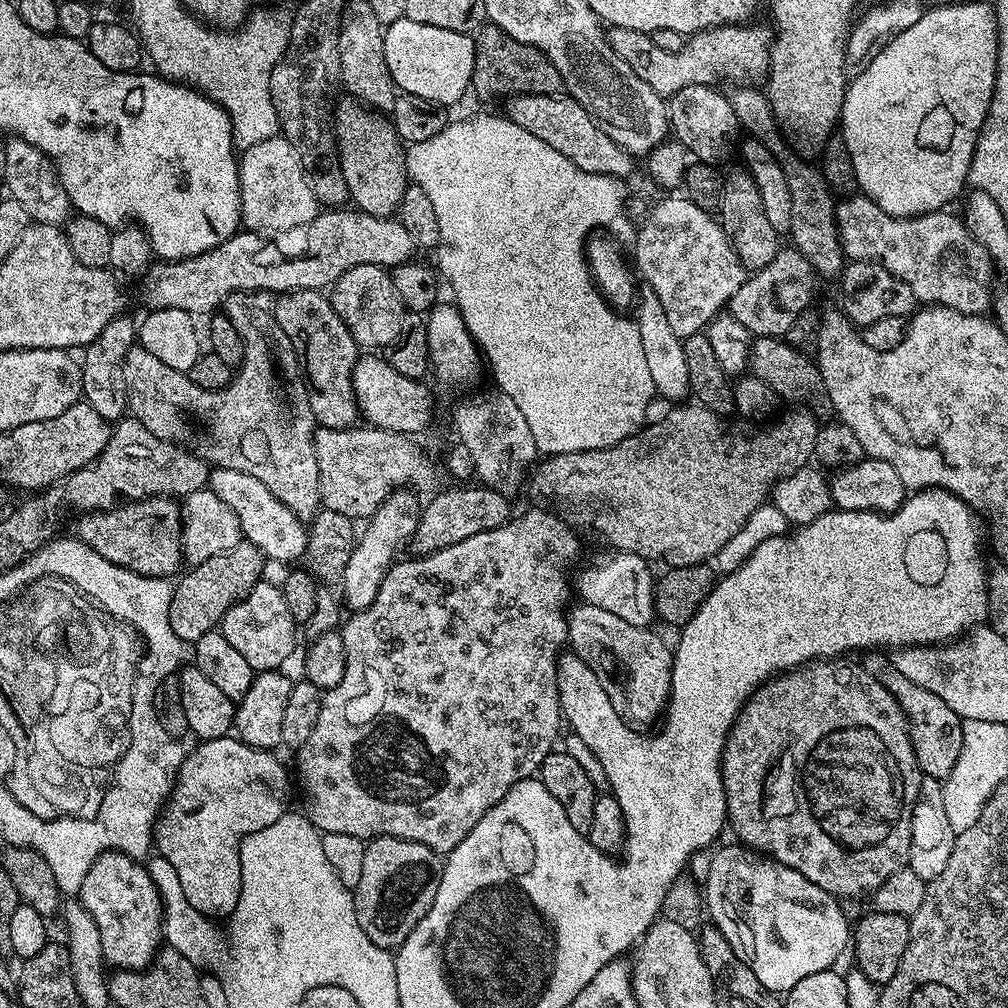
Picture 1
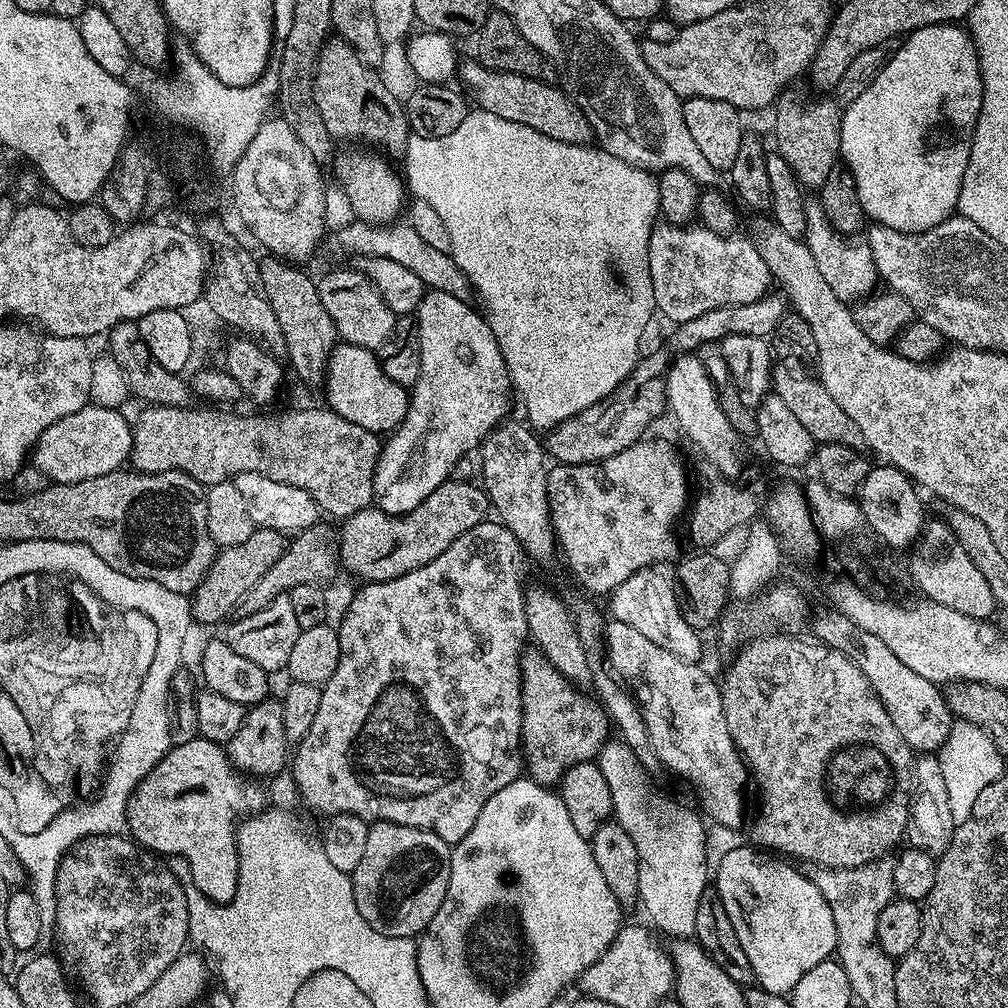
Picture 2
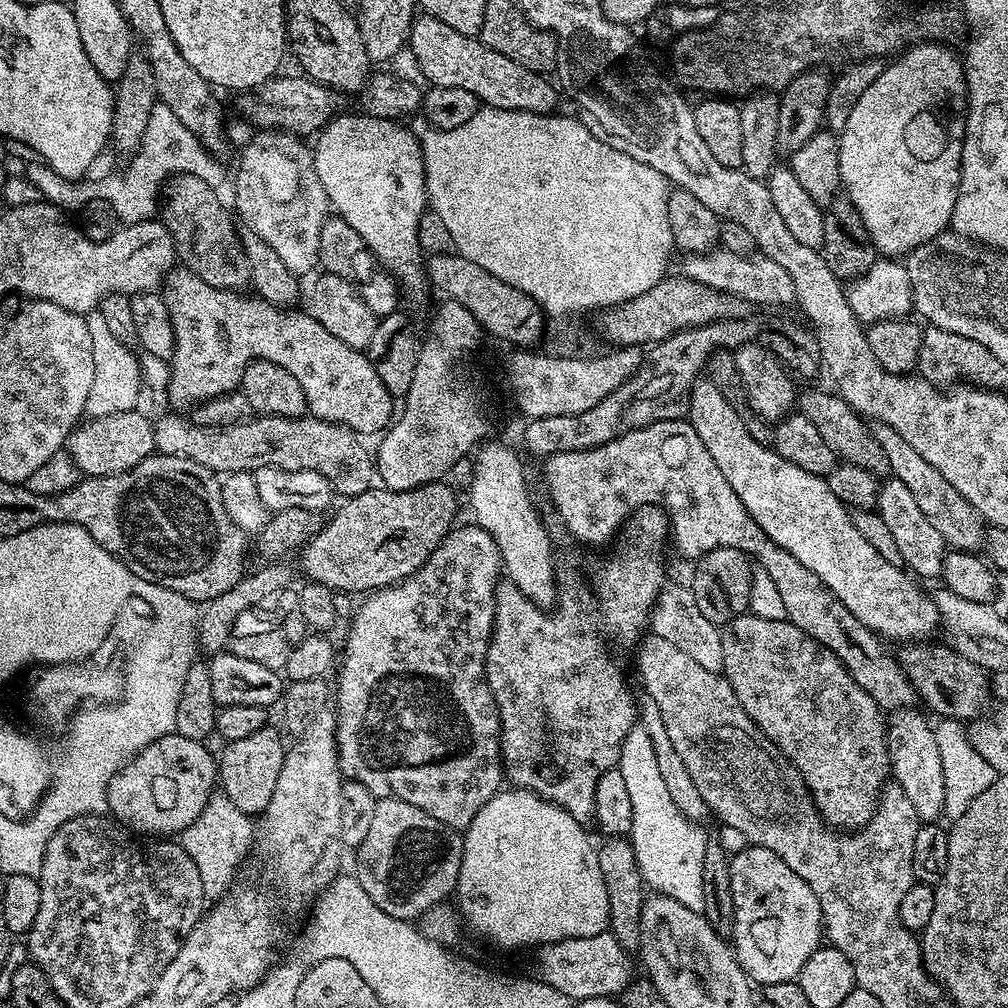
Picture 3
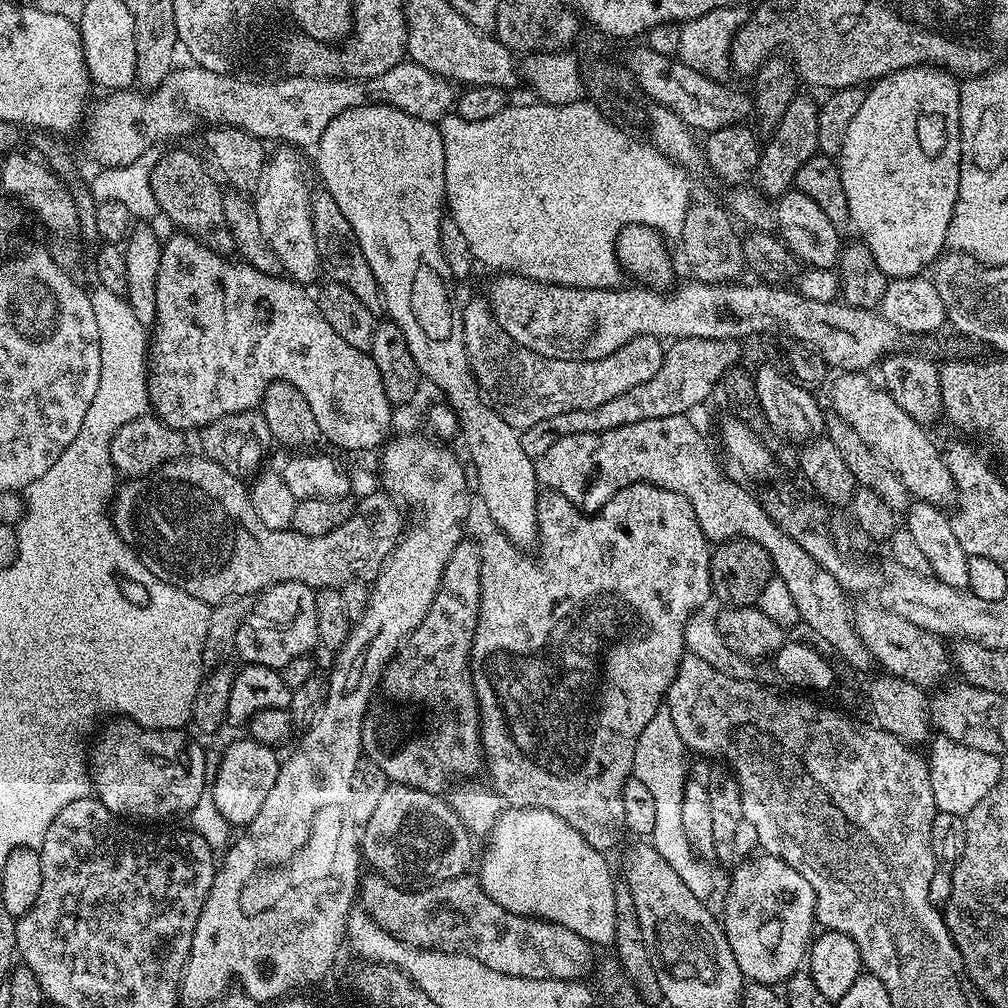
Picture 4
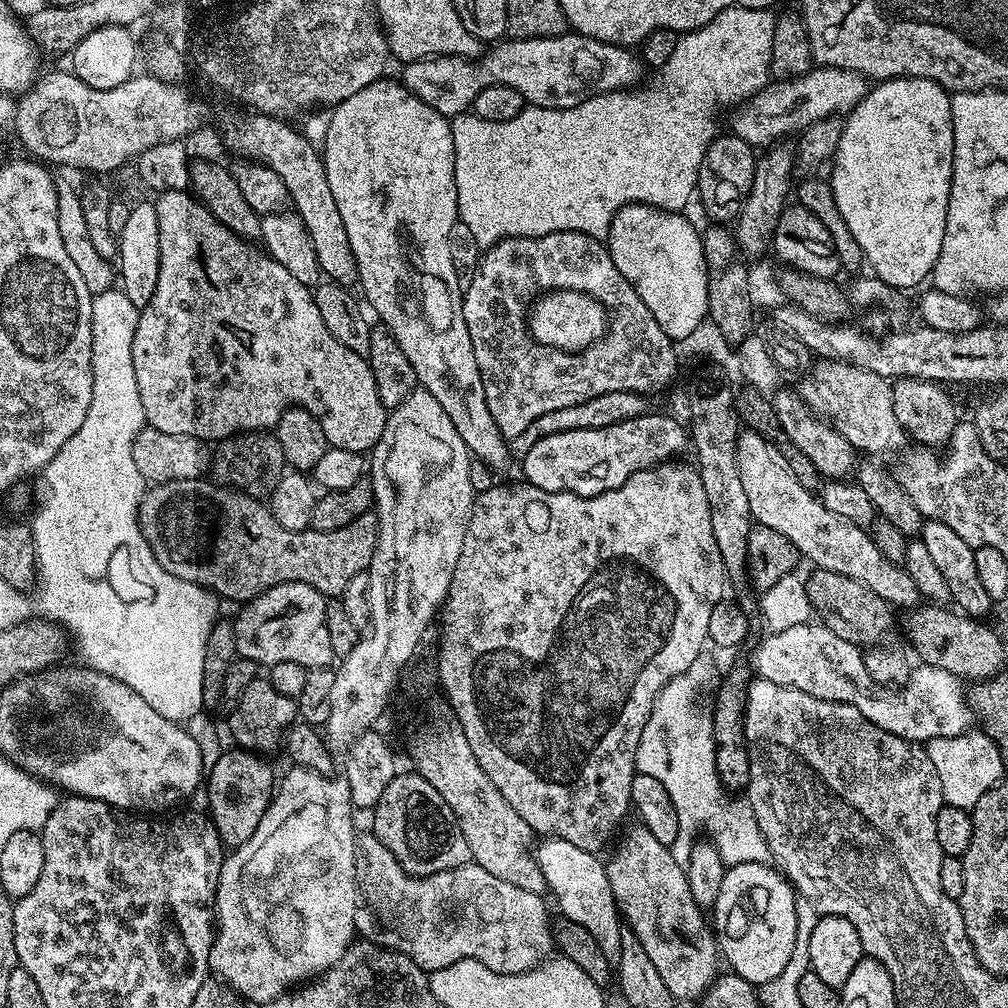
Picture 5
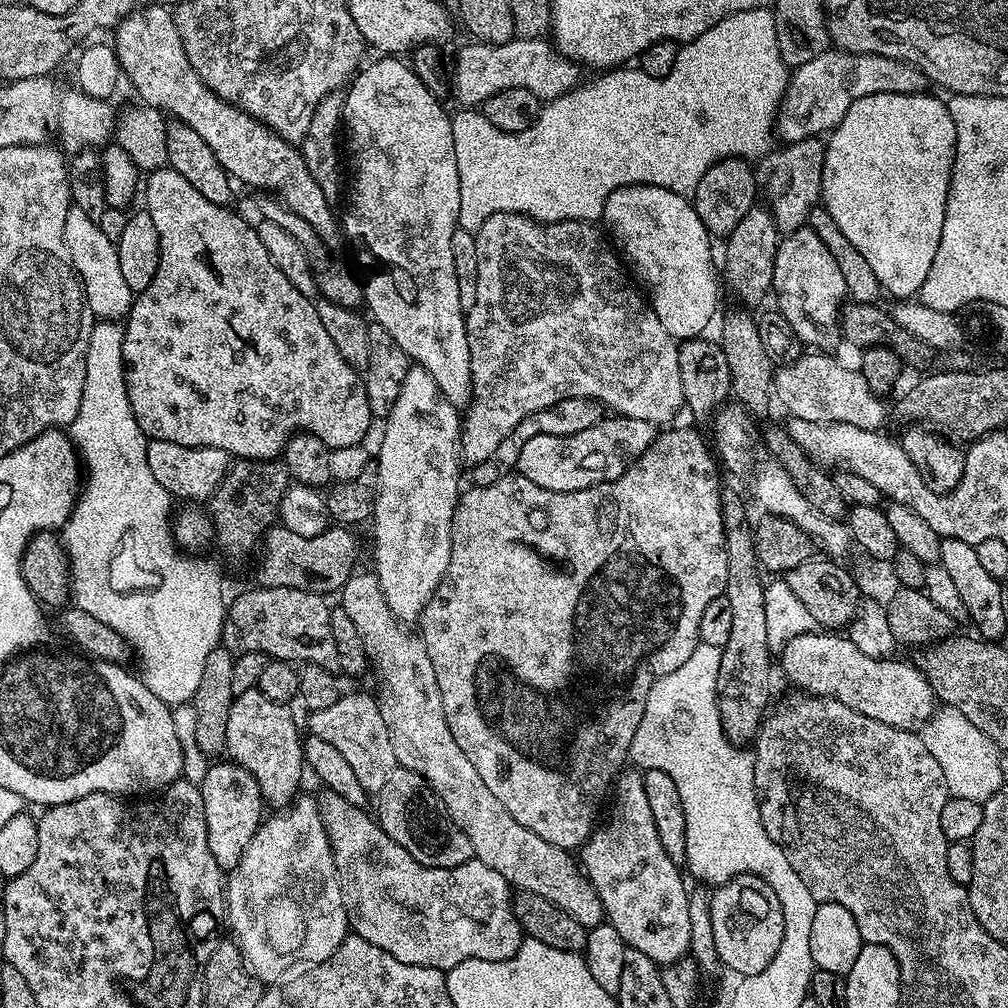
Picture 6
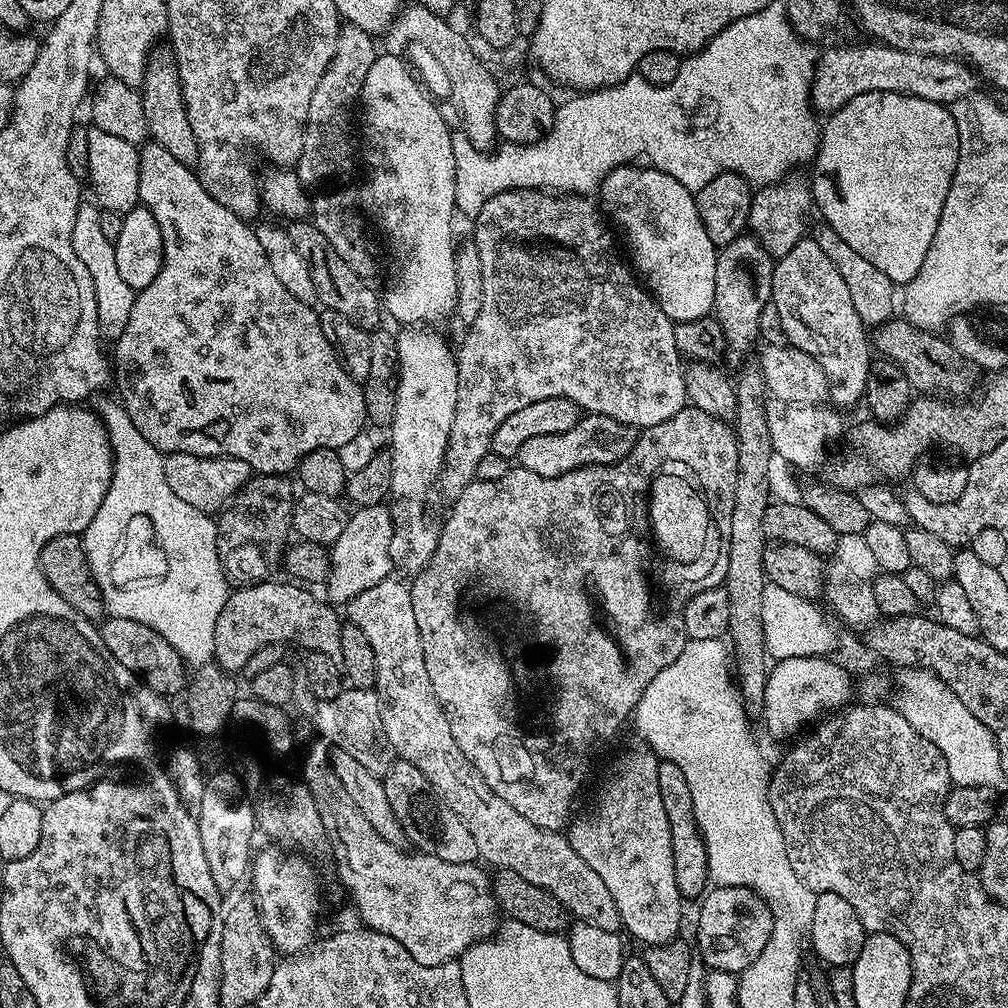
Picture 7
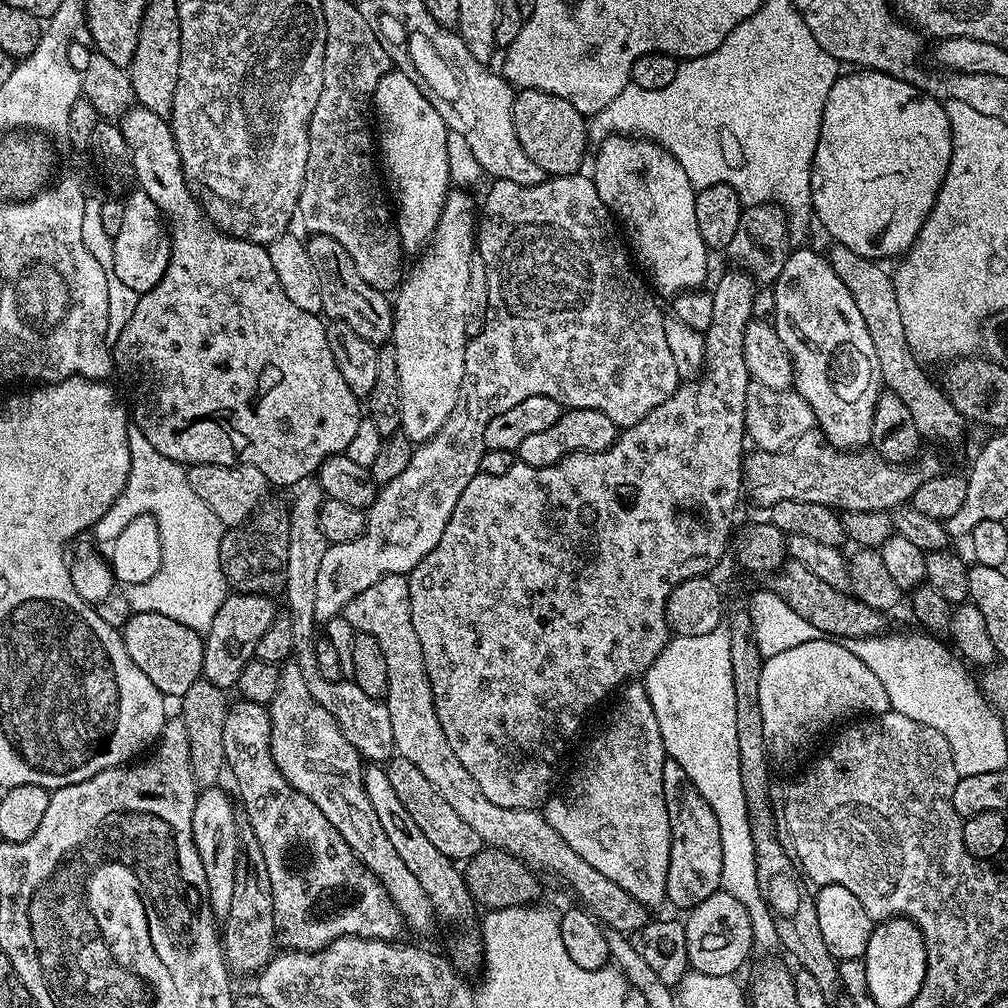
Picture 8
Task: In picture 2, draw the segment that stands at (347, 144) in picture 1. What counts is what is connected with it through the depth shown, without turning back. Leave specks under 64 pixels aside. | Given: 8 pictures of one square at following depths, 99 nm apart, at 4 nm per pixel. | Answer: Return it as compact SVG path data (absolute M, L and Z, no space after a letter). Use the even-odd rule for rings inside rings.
M329 39L320 51L310 81L311 96L315 115L322 118L322 126L332 135L333 141L365 140L368 143L365 145L376 150L381 148L385 157L403 157L410 135L408 115L401 101L383 86L379 71L364 64L345 40Z

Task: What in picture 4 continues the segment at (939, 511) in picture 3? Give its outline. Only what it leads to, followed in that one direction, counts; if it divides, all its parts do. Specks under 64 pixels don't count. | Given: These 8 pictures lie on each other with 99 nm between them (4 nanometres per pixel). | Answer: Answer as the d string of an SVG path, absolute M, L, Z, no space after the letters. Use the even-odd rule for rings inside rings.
M844 372L837 376L840 377L832 384L831 411L842 417L850 426L854 426L858 438L862 438L862 442L866 442L866 446L870 446L870 450L874 450L874 454L878 454L878 458L885 460L890 466L890 470L894 470L894 474L898 474L902 478L909 497L925 500L928 504L937 506L951 505L956 498L956 483L948 467L944 465L941 449L936 449L935 442L928 437L929 429L925 425L919 424L914 418L910 418L910 414L906 414L902 410L902 406L898 406L898 402L894 402L892 395L884 387L878 386L875 379L872 381L868 377L871 375L864 372Z

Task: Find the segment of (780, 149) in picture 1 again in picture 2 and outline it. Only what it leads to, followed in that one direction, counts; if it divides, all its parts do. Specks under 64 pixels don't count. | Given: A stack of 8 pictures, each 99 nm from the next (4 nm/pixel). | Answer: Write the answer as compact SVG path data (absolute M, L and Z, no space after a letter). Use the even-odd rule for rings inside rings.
M818 200L807 201L804 209L806 210L806 230L802 239L810 254L813 255L822 278L829 283L830 290L838 295L840 301L847 304L871 295L880 279L873 260L873 252L868 244L866 242L854 244L851 239L837 231L827 220Z

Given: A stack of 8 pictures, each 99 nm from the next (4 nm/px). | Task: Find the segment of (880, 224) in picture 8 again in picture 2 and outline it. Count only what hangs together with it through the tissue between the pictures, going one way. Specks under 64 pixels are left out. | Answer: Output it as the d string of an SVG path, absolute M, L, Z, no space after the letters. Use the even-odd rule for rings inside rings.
M959 23L931 24L919 28L916 32L907 33L902 43L904 45L897 52L893 51L889 55L888 61L884 63L884 69L874 78L874 82L870 82L870 86L866 86L866 90L862 90L862 94L858 94L858 98L854 98L854 102L850 102L843 109L840 117L840 155L843 163L853 174L861 208L869 221L890 226L899 232L925 232L938 226L957 211L956 203L962 190L962 178L966 174L970 146L974 138L978 114L982 110L982 74L971 35Z

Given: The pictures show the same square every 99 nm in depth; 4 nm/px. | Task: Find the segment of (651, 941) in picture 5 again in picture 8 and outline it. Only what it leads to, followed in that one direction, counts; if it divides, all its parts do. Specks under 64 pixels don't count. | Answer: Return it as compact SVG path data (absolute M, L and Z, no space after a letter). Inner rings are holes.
M629 683L619 696L620 704L613 706L604 729L589 742L584 761L573 770L568 785L557 796L556 793L549 795L544 801L542 815L550 826L554 826L554 830L558 830L558 834L562 834L566 846L570 846L578 858L586 858L594 870L606 874L610 882L618 882L622 890L638 898L645 908L655 910L666 900L666 874L670 866L672 841L662 782L666 753L662 730L658 730L658 718L654 718L654 706L650 706L643 683Z

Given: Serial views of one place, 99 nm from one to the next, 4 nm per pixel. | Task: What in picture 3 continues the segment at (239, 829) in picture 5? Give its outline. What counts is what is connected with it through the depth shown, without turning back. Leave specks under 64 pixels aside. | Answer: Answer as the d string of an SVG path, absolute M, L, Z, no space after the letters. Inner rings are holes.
M265 726L246 738L227 741L223 745L224 753L218 756L219 787L238 810L251 817L263 813L274 794L274 786L278 786L278 774L282 774L286 744L280 741L281 733L277 732L272 726Z

